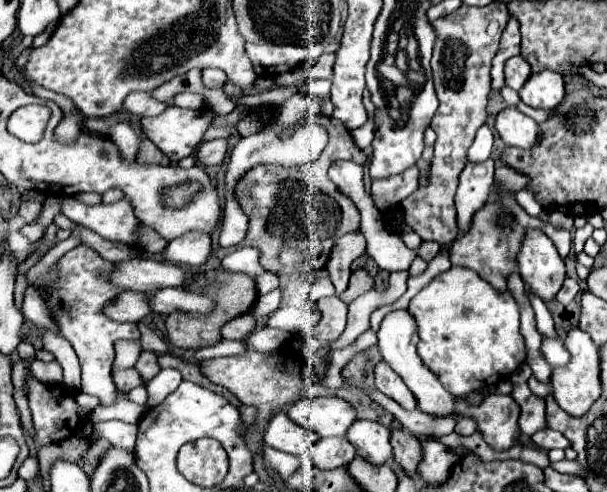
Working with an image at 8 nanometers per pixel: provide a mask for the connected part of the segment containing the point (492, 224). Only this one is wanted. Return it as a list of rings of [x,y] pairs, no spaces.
[[[490,192],[486,204],[474,212],[468,232],[464,232],[452,242],[448,250],[450,262],[454,266],[466,266],[476,270],[480,278],[492,284],[498,292],[506,292],[508,276],[516,272],[516,256],[524,242],[526,230],[528,230],[528,214],[516,202],[516,194]]]

